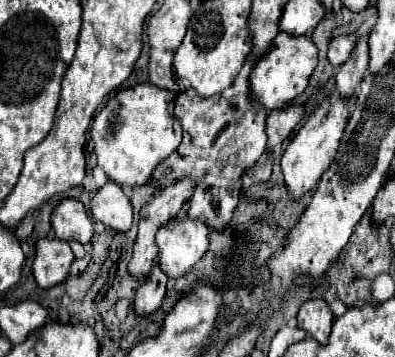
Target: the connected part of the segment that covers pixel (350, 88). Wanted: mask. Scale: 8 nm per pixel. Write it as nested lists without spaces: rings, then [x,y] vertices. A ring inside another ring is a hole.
[[[357,34],[357,42],[355,42],[351,58],[337,70],[337,76],[335,76],[341,98],[351,98],[357,92],[357,86],[361,84],[363,74],[367,70],[367,62],[369,62],[367,50],[369,50],[367,36]]]

